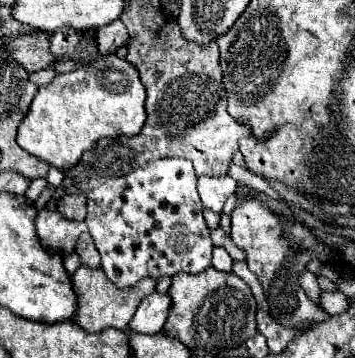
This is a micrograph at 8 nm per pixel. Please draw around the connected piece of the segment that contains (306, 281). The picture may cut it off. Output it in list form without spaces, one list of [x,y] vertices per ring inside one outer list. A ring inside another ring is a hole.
[[[307,271],[307,273],[301,275],[299,281],[301,281],[301,287],[303,287],[303,291],[307,293],[307,297],[309,297],[313,303],[317,303],[317,307],[321,307],[321,303],[319,303],[321,289],[319,289],[319,285],[317,285],[317,277]]]

